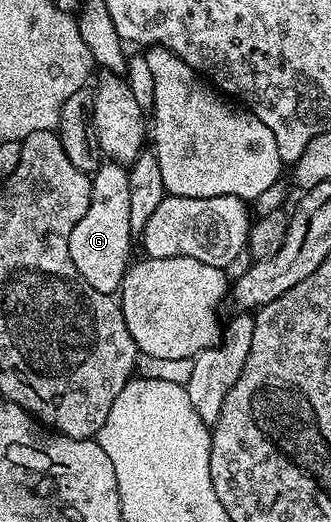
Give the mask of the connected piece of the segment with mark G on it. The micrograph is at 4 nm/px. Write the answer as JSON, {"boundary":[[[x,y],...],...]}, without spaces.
{"boundary":[[[109,160],[94,171],[90,184],[92,196],[88,204],[88,212],[80,216],[80,224],[72,228],[72,236],[68,240],[68,252],[72,256],[72,264],[76,264],[76,272],[96,288],[96,292],[113,295],[121,287],[128,267],[131,265],[130,213],[132,207],[128,201],[128,170],[118,163]]]}

